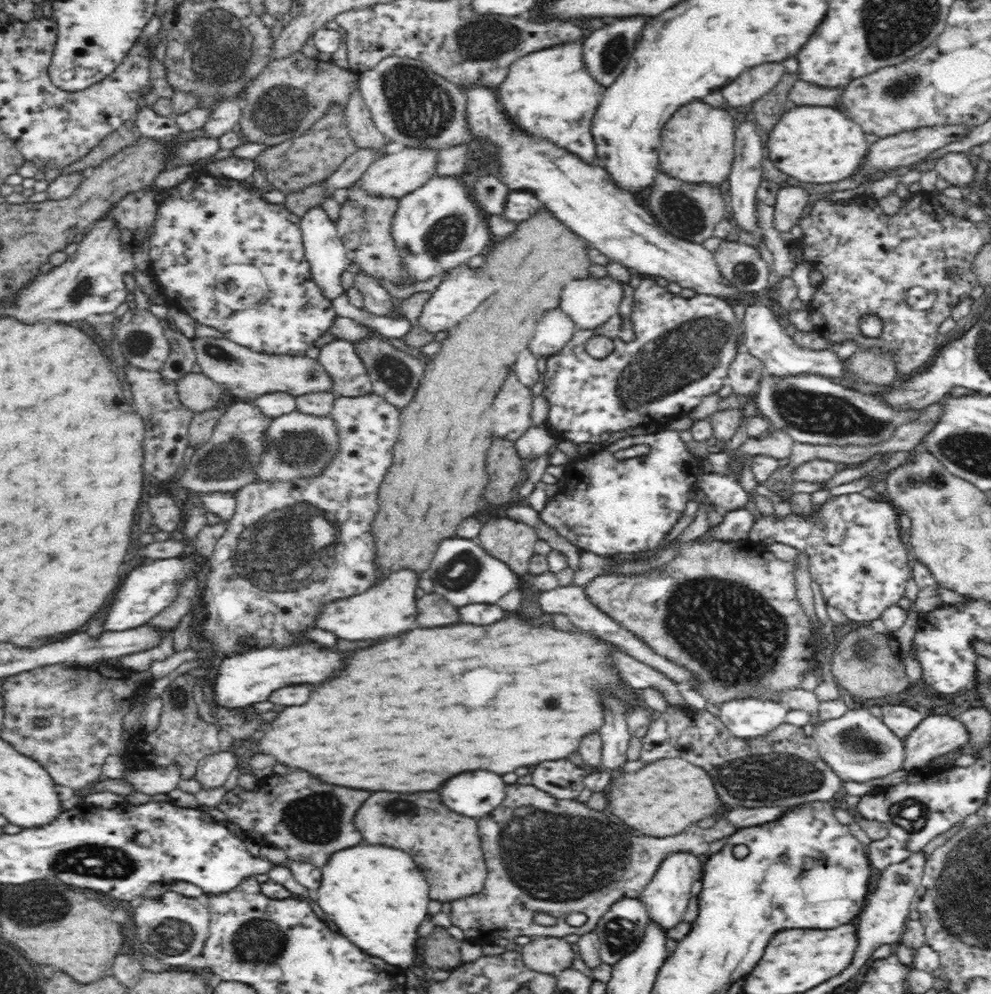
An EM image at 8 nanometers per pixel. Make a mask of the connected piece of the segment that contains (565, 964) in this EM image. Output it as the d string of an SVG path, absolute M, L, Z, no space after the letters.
M538 937L538 940L518 949L526 968L550 975L571 968L573 960L578 957L574 946L564 938Z

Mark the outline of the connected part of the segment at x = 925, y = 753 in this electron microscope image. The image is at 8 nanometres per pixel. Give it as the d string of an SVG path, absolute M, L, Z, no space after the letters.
M928 715L903 742L906 753L904 770L917 771L932 758L963 747L968 741L968 729L957 718Z

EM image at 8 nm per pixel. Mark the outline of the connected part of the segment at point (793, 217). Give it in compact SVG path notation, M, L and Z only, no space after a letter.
M791 184L779 189L774 204L774 227L778 231L788 232L796 225L802 209L810 202L808 196L808 190Z

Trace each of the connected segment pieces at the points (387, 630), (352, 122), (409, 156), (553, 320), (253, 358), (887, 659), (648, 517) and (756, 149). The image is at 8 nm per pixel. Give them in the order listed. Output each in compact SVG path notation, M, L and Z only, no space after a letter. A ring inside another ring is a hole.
M402 570L394 572L394 576L388 576L382 580L382 584L376 584L358 596L328 602L318 610L318 616L314 616L314 628L330 630L338 638L346 640L378 640L384 636L398 636L402 632L414 630L414 616L418 614L414 592L418 580L420 578L416 572Z
M357 83L350 100L346 103L345 112L350 136L356 141L359 149L385 150L388 140L372 123L368 110L363 108L363 98L357 90Z
M406 146L395 154L384 154L367 168L367 171L357 180L357 184L372 196L390 196L402 198L414 189L426 184L435 174L439 149L416 148Z
M560 306L540 314L535 330L536 334L532 334L528 347L538 359L555 355L566 346L576 332L575 322Z
M194 337L191 343L201 372L214 382L223 384L234 396L255 399L274 392L286 392L295 397L312 392L332 392L332 377L328 376L326 369L316 359L263 354L224 337Z
M870 626L858 627L854 632L846 634L836 645L831 657L831 672L836 677L839 688L846 688L848 692L852 692L860 698L880 698L880 696L886 696L892 692L899 693L910 688L914 681L905 673L902 661L895 660L892 654L894 655L894 652L889 647L889 638L886 637L886 634L880 634Z
M673 429L632 431L616 436L598 452L572 460L562 478L566 482L564 487L547 500L539 512L542 521L576 548L594 552L604 558L622 552L654 552L654 548L662 548L662 544L666 544L666 536L678 528L682 512L686 512L686 504L690 504L690 496L698 492L696 482L703 475L703 461L686 450L678 433ZM636 445L648 445L650 452L646 456L630 460L617 460L613 457L616 451Z
M745 121L736 128L736 142L734 142L734 160L730 174L728 176L728 190L730 190L732 212L730 217L733 224L737 224L740 228L748 232L756 232L760 234L757 225L756 215L756 191L760 186L762 178L762 158L764 158L764 148L766 147L765 135L756 133L756 126Z

